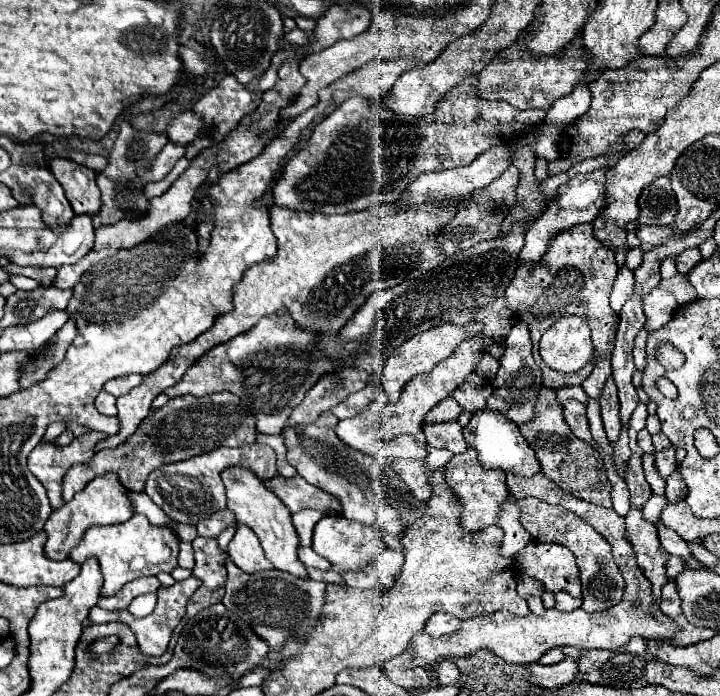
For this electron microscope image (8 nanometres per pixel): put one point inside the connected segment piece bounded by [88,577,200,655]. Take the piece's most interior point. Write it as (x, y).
(153, 632)

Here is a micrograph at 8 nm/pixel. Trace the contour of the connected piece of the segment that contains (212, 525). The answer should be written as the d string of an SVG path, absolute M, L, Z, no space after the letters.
M224 509L224 511L218 511L216 515L212 515L208 519L202 519L196 529L198 529L198 535L200 537L216 539L224 529L228 529L234 523L236 523L236 519L234 519L232 511L230 509Z

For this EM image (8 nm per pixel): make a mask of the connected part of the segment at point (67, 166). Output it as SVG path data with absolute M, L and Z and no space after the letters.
M56 159L48 167L56 181L66 191L76 215L94 215L100 209L100 189L96 187L96 171L82 167L70 159Z

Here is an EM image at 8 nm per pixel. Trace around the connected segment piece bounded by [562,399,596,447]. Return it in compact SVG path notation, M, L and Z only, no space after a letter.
M566 401L562 405L562 411L564 411L564 421L568 423L568 427L572 429L572 433L582 439L582 441L588 441L592 447L594 441L592 441L592 435L590 435L590 429L588 429L588 421L586 421L586 405L578 403L578 401Z

